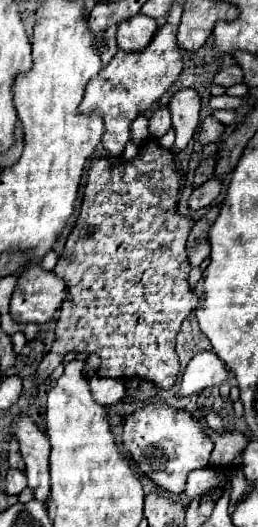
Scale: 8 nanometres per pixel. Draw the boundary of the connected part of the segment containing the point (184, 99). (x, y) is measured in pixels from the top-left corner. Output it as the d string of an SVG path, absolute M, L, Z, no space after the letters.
M180 89L170 97L168 103L170 115L172 115L172 127L176 131L176 141L172 145L172 151L182 151L188 141L194 137L194 131L200 121L200 97L194 89Z

